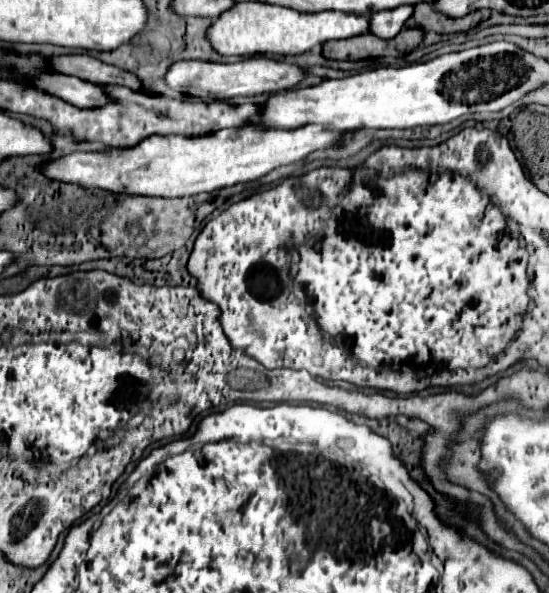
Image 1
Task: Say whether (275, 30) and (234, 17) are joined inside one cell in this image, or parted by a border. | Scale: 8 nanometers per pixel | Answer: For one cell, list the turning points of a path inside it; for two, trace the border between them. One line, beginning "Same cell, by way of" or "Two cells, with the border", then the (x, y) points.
Same cell, by way of (254, 31)

